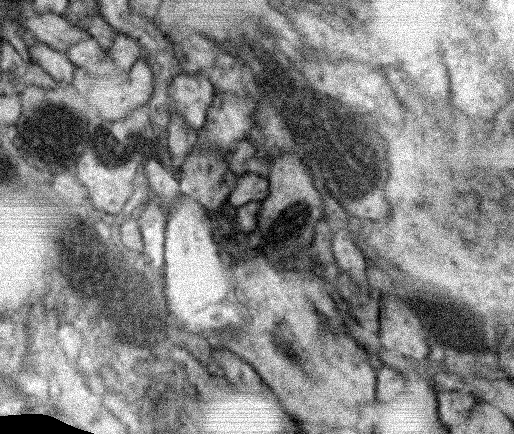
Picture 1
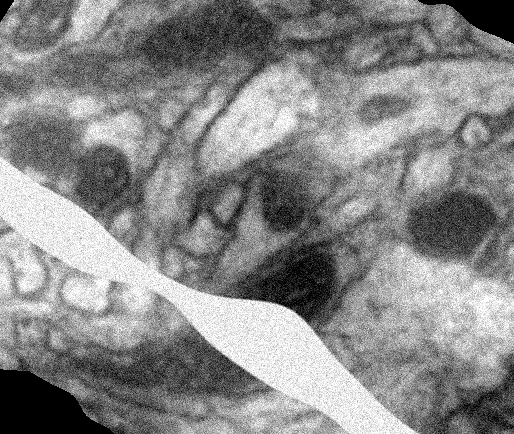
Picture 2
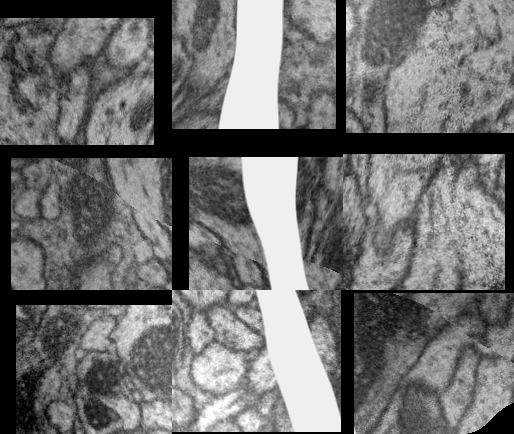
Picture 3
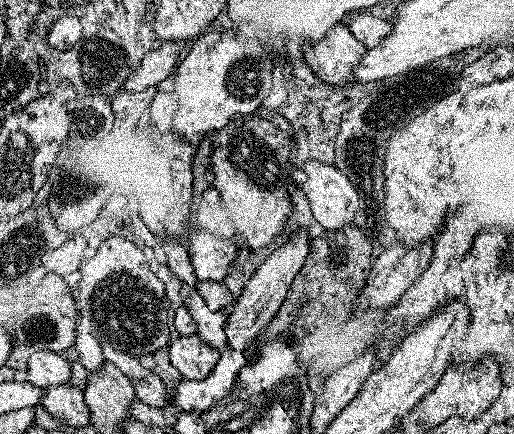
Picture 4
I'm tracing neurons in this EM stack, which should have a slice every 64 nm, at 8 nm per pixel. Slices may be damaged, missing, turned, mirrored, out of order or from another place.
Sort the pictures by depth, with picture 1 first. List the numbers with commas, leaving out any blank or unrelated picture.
1, 2, 3, 4

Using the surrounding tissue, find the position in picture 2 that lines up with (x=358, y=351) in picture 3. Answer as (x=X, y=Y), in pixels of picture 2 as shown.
(x=147, y=354)

